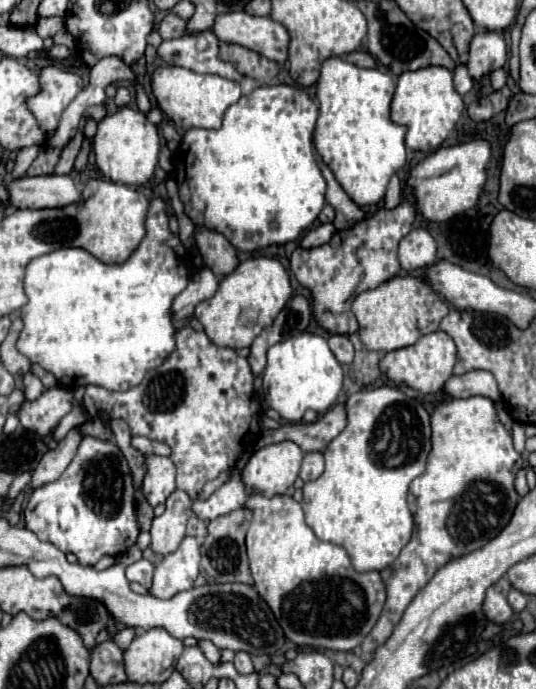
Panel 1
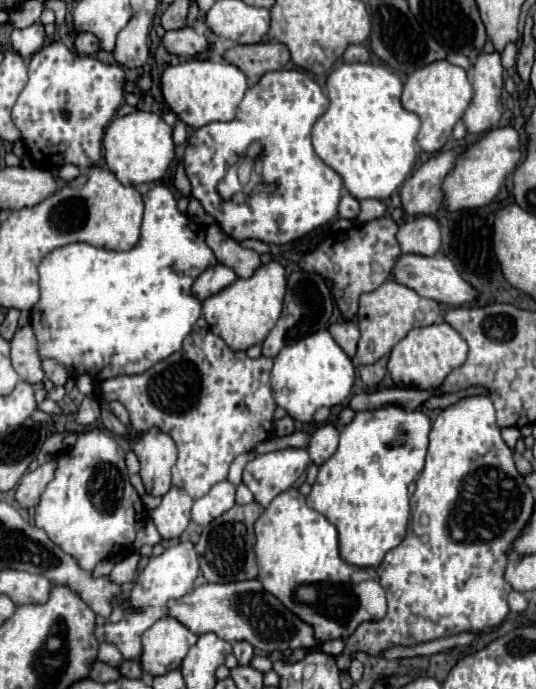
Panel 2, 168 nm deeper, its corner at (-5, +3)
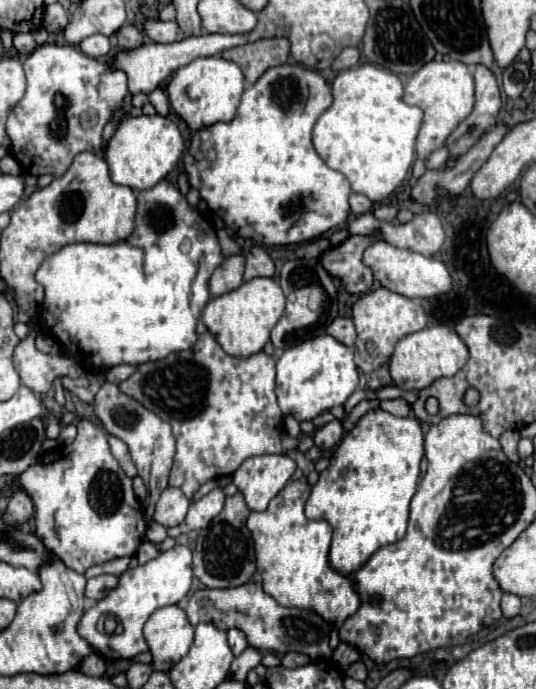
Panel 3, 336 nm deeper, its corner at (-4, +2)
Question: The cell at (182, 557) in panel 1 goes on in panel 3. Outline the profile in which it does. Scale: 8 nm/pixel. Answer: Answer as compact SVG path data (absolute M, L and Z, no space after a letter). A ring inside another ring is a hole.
M173 546L171 550L163 552L159 558L137 566L133 570L125 570L119 576L119 582L115 586L115 590L111 590L111 594L107 594L103 600L99 600L93 608L85 610L83 618L79 620L79 634L95 648L95 652L105 660L131 660L137 654L143 654L149 650L145 638L143 638L143 624L147 622L147 618L163 606L169 604L179 604L189 588L191 588L191 578L193 578L193 570L191 570L191 550L187 546ZM103 614L113 614L119 618L121 622L121 634L105 634L103 630L99 630L99 620Z

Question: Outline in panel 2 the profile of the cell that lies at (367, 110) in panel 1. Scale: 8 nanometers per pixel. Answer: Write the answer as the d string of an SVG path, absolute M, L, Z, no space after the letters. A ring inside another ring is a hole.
M340 61L326 81L330 107L328 111L314 123L312 129L312 145L318 157L332 167L342 179L344 187L356 199L388 199L412 173L416 151L414 139L418 137L420 119L414 113L408 113L400 105L402 81L384 65L374 63L344 63Z

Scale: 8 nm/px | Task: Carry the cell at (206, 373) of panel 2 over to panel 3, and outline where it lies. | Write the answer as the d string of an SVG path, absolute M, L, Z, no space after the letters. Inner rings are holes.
M205 332L199 336L193 348L177 354L169 354L157 362L145 362L137 372L119 384L121 390L141 402L147 410L155 412L159 418L167 420L175 436L175 456L169 476L169 484L183 490L187 498L199 490L205 480L217 476L231 476L243 460L261 454L281 452L281 422L283 412L275 400L275 360L265 352L253 354L249 358L235 358L223 352L217 340Z

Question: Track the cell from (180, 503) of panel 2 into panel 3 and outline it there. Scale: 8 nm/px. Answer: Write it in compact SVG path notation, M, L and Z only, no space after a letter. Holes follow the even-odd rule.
M167 486L161 492L161 498L159 498L157 506L155 506L153 520L167 526L167 528L177 526L177 524L183 522L183 518L187 514L187 508L189 508L189 500L185 498L185 494L179 488Z

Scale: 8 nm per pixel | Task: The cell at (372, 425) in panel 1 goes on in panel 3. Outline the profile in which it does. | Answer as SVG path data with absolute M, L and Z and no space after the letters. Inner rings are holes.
M369 410L369 412L345 434L345 438L341 440L341 444L337 446L337 450L335 450L333 456L331 456L329 468L321 472L319 482L313 486L311 496L309 496L309 500L307 500L307 506L305 506L307 518L327 520L327 522L331 524L331 528L333 528L333 540L331 540L331 550L329 550L329 564L331 564L331 568L333 568L335 572L345 574L345 576L351 574L351 572L355 572L357 568L361 568L361 566L367 562L367 558L369 558L373 552L377 552L379 548L383 548L383 546L387 546L387 544L393 544L393 542L397 542L397 540L401 540L401 538L405 536L407 520L409 520L409 502L411 502L413 494L417 492L417 480L419 480L419 474L421 474L421 468L419 468L421 458L423 458L423 432L421 432L421 424L419 424L417 418L397 418L397 416L393 416L393 414L389 414L389 412L383 412L383 410Z

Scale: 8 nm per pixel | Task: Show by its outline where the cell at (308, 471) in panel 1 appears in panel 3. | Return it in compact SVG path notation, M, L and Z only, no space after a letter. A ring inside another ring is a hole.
M331 420L329 424L321 426L317 432L315 432L315 446L319 446L321 450L329 450L333 446L337 446L341 442L345 434L345 428L343 428L343 422L341 420Z

